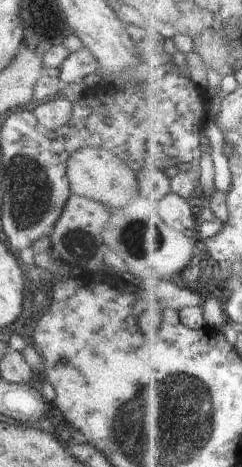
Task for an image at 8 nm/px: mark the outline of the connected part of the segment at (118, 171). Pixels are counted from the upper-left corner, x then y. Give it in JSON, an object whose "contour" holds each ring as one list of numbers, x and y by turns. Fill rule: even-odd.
{"contour":[[100,146,81,147,71,154,66,161,66,172,72,193,100,202,110,211,124,207,138,196,137,181,132,166,128,168,118,156,110,154]]}

